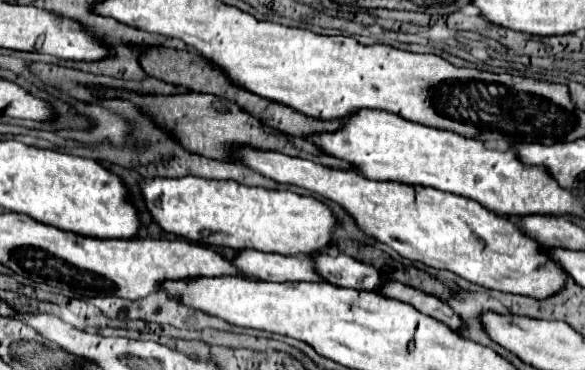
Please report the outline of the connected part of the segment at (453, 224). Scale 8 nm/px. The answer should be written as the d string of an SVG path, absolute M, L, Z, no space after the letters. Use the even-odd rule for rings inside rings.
M245 147L235 155L245 167L273 181L303 187L343 205L367 235L393 247L403 257L435 269L447 269L481 287L547 299L549 295L563 291L569 279L563 267L543 251L541 243L525 235L513 221L487 211L477 201L441 193L431 187L371 181L355 171L325 167L277 151L255 151Z

